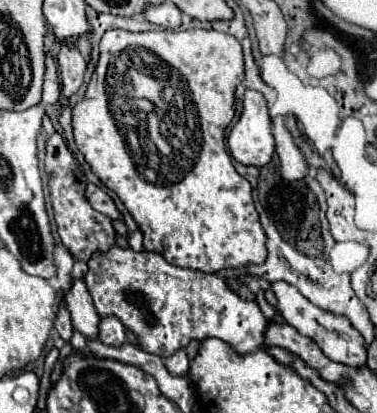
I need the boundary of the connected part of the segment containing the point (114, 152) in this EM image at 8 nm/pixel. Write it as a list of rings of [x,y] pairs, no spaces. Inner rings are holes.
[[[107,29],[99,41],[99,61],[87,85],[85,97],[73,107],[71,111],[71,125],[77,149],[83,153],[85,161],[91,165],[91,171],[97,179],[117,193],[123,201],[125,209],[133,215],[135,223],[143,233],[143,249],[163,255],[171,265],[181,265],[193,271],[203,273],[217,273],[223,269],[241,269],[247,265],[261,265],[267,259],[267,235],[259,223],[259,215],[253,205],[253,189],[251,183],[239,175],[231,163],[231,155],[225,149],[225,129],[235,115],[235,89],[245,77],[245,63],[243,63],[243,49],[241,43],[227,33],[207,31],[207,29],[189,29],[189,31],[147,31],[147,33],[131,33],[123,29]],[[159,127],[167,127],[167,137],[157,133]]]

